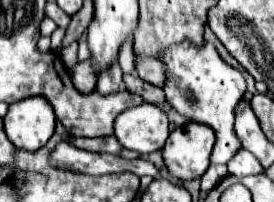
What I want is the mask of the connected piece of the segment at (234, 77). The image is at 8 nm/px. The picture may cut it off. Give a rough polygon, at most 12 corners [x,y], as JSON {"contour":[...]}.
{"contour":[[214,44],[162,50],[166,102],[216,132],[210,160],[240,148],[234,108],[242,72]]}

